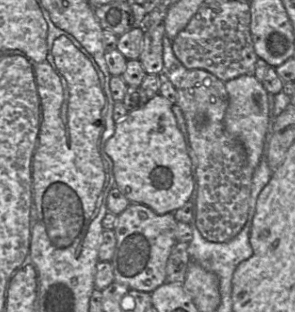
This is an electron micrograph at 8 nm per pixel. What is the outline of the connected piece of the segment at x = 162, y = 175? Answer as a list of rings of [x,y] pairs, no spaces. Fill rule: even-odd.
[[[157,94],[137,110],[115,123],[114,134],[105,143],[113,164],[115,186],[130,201],[144,204],[155,213],[174,213],[189,201],[194,179],[184,137],[172,111],[172,103]]]

